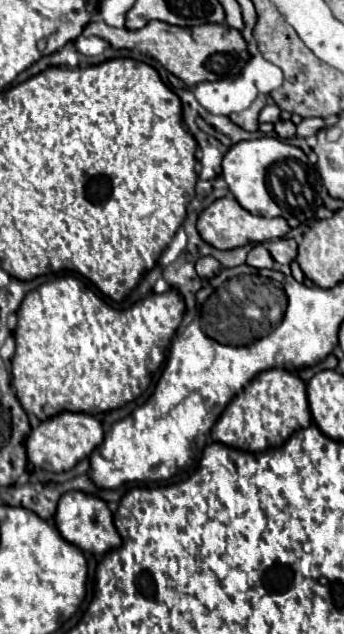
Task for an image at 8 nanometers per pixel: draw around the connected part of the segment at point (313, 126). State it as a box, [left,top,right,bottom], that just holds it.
[297,117,323,137]

